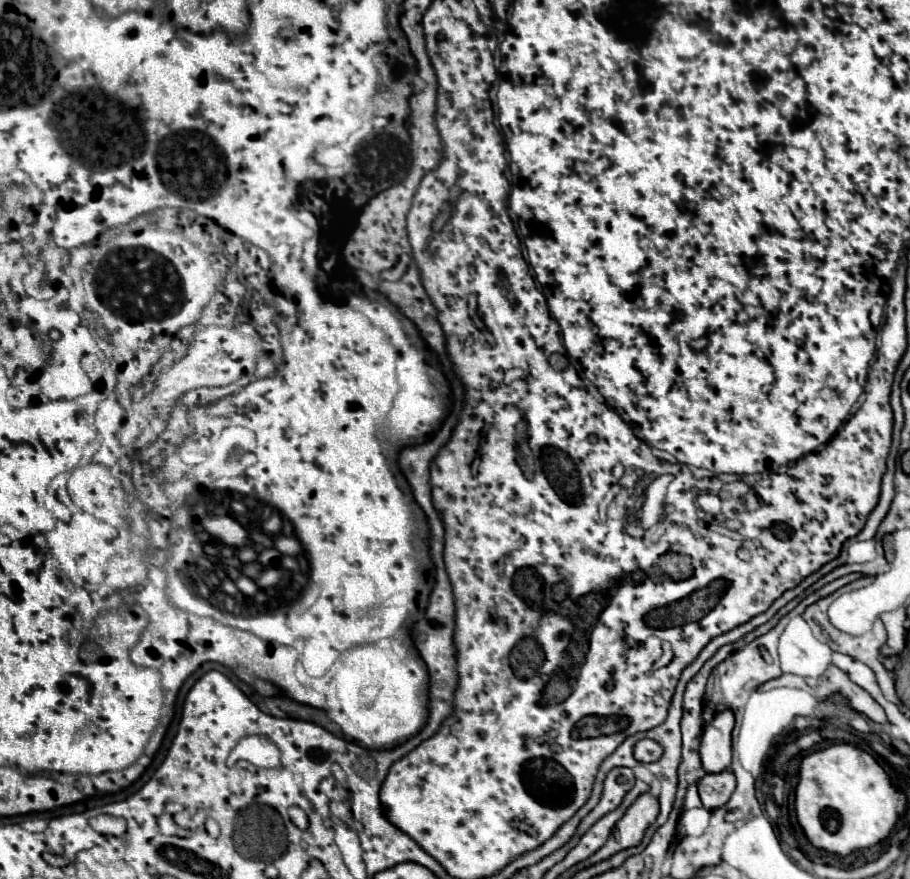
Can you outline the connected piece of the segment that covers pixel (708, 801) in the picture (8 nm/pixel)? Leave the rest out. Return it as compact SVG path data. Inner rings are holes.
M722 770L718 774L706 774L698 780L698 794L704 808L714 810L724 806L736 788L736 776L732 770Z

